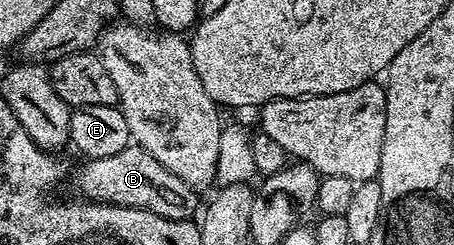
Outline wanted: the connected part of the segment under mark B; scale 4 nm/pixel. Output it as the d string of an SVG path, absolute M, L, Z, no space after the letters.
M135 143L129 144L128 148L116 155L88 159L83 164L85 165L77 171L76 178L72 181L81 198L103 201L105 205L125 205L128 209L145 209L154 215L162 215L175 221L187 221L197 216L197 190L182 183L182 179L178 179L174 171L166 171L166 167L162 167L162 163L154 159L154 155Z

